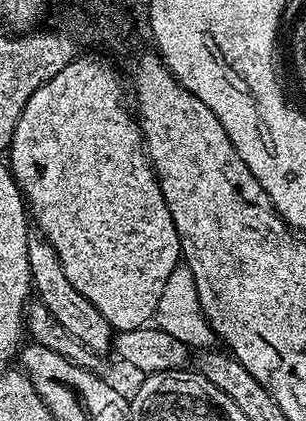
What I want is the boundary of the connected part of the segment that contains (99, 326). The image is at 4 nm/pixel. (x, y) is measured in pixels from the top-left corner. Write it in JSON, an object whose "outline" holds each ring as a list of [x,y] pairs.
{"outline":[[[31,234],[27,238],[27,249],[29,250],[29,274],[31,275],[31,287],[34,295],[53,313],[53,318],[73,334],[73,338],[81,338],[89,350],[100,354],[110,353],[113,348],[113,329],[109,322],[105,322],[105,317],[101,315],[101,310],[85,298],[85,294],[80,294],[78,290],[73,290],[73,282],[65,278],[65,270],[61,270],[61,258],[57,258],[57,252],[42,234]]]}

